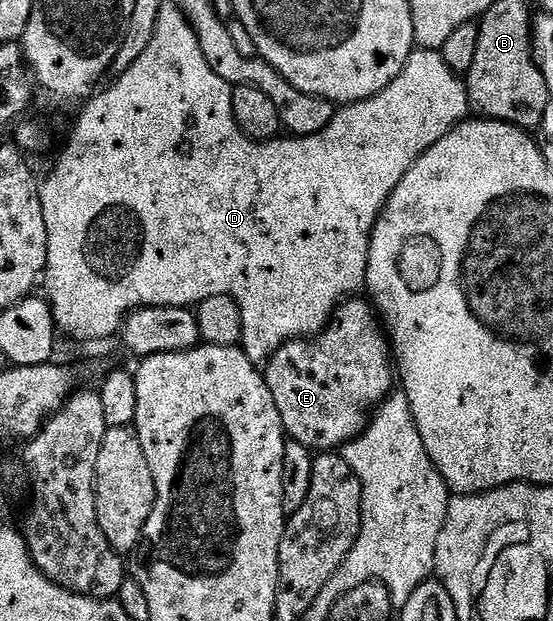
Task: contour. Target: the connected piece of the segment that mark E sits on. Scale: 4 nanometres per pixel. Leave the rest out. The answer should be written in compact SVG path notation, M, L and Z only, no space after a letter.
M359 299L342 302L323 332L285 342L265 362L267 386L281 415L284 434L312 451L335 451L355 440L367 428L372 410L391 396L391 384L397 381L391 343L374 304L367 299L355 300Z

